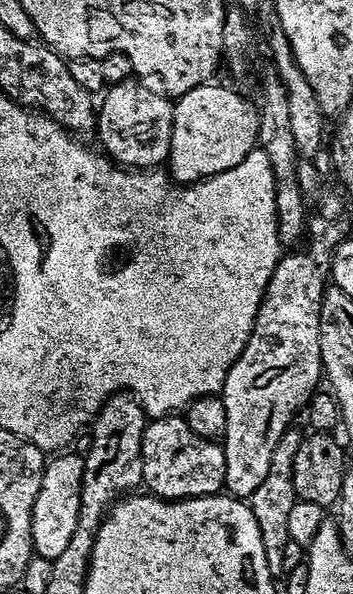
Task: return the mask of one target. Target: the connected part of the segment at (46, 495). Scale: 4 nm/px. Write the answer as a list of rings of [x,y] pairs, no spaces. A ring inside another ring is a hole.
[[[70,452],[57,454],[47,462],[41,491],[37,493],[36,503],[33,504],[30,520],[31,546],[35,554],[44,557],[46,561],[58,558],[68,547],[79,518],[80,487],[83,485],[86,460],[83,454]]]

